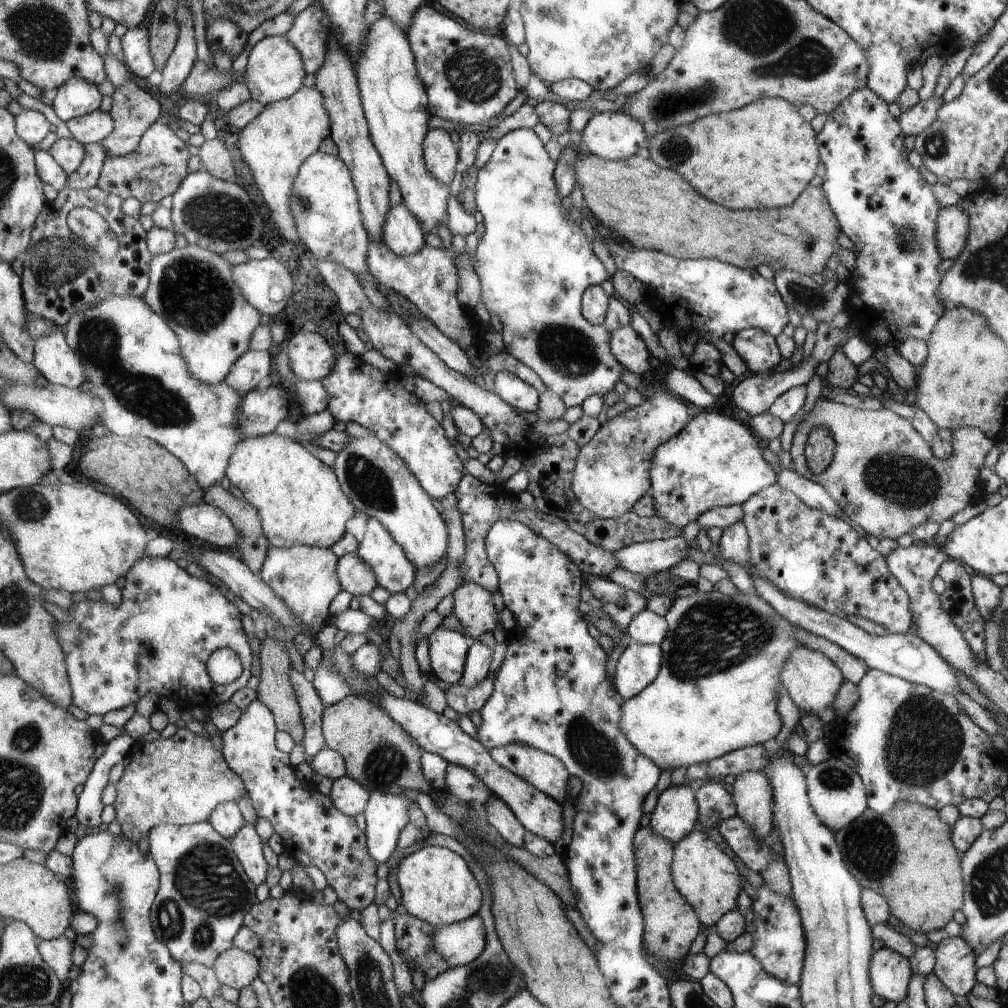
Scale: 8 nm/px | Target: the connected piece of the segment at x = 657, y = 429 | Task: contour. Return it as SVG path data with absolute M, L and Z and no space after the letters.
M659 386L658 392L645 397L646 401L637 406L630 407L622 413L600 426L594 438L579 448L577 463L573 470L572 488L578 502L587 508L596 518L617 519L626 515L628 511L651 490L651 460L660 445L667 443L690 422L690 408L670 390Z

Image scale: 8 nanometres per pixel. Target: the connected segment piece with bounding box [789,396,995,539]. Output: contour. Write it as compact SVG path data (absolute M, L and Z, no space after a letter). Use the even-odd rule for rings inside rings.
M825 396L820 397L813 405L812 409L806 414L806 418L802 420L797 426L797 429L793 436L793 443L790 448L791 460L793 461L793 469L804 478L810 479L812 482L821 484L831 495L832 498L840 505L840 508L843 510L843 513L854 522L858 524L860 528L864 528L865 534L870 534L876 536L878 539L883 538L893 538L897 539L900 535L904 533L910 533L913 529L924 524L926 522L935 521L937 523L942 523L944 520L952 519L957 512L966 508L968 504L976 504L981 501L982 496L987 493L984 491L984 484L979 477L980 468L984 465L984 458L986 458L987 452L994 445L994 441L991 438L988 438L978 427L960 427L952 430L951 432L951 445L953 446L953 453L951 457L948 457L945 461L940 460L935 457L935 453L932 452L930 444L928 444L920 433L912 426L910 420L905 419L903 416L896 414L893 410L882 409L879 411L873 411L872 409L859 409L852 406L844 405L827 399ZM816 427L827 428L832 436L836 439L836 452L834 458L830 463L830 466L827 466L821 472L812 472L810 470L810 461L809 461L809 447L807 440L809 435Z

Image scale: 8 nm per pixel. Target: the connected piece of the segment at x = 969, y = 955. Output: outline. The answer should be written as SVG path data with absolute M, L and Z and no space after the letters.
M960 936L938 943L933 971L956 996L968 996L979 982L976 978L976 954Z

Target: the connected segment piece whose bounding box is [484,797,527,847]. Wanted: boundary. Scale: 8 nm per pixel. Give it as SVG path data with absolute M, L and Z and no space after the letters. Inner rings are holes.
M492 797L491 802L485 804L484 814L485 819L507 843L517 847L523 846L527 830L502 799Z

